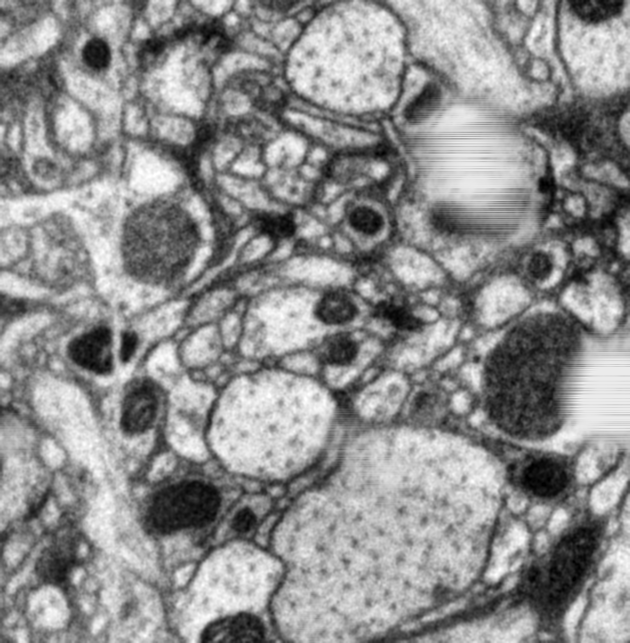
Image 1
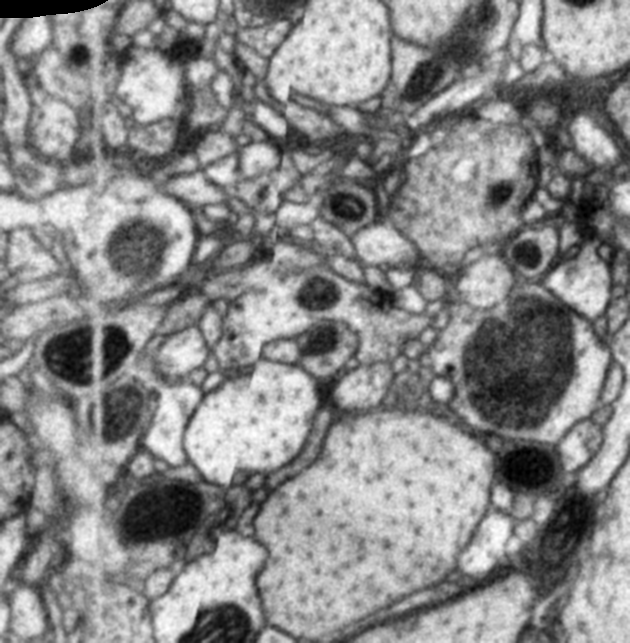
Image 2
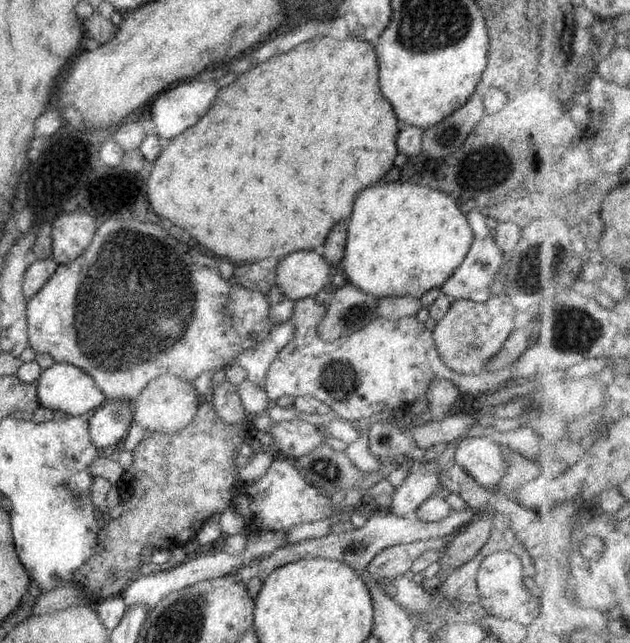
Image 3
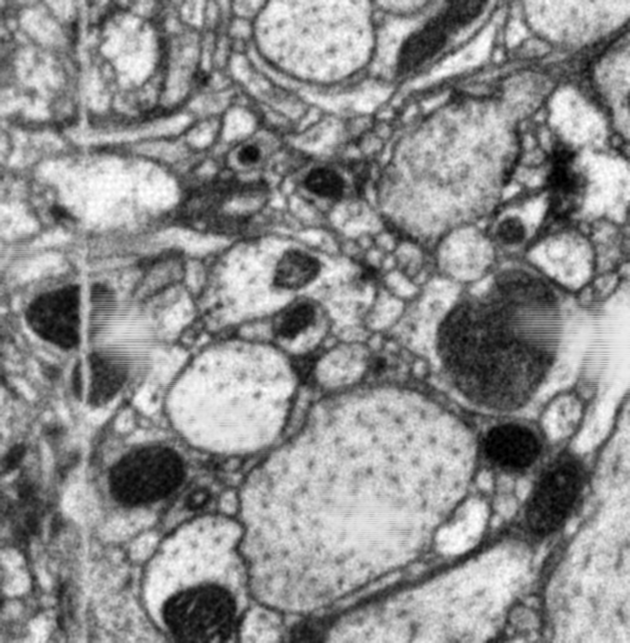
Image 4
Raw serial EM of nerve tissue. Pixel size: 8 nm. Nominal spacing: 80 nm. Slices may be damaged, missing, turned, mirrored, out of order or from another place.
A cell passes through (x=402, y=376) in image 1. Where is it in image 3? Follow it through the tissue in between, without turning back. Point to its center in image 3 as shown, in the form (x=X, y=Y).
(x=300, y=274)

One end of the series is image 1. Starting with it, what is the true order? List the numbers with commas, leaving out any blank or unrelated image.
1, 2, 4, 3

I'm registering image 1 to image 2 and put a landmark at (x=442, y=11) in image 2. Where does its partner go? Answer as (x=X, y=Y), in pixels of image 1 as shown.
(x=455, y=23)

